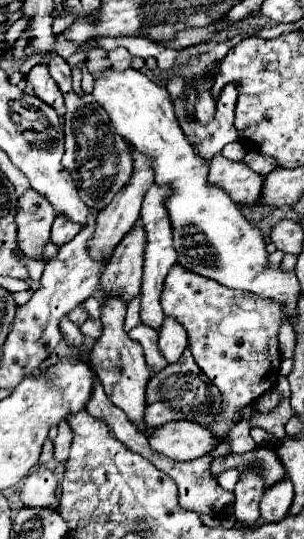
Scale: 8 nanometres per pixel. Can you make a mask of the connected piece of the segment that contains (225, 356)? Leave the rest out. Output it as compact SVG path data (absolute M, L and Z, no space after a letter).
M174 265L164 283L162 309L168 317L182 323L188 333L188 349L192 351L194 361L222 391L220 417L208 427L222 439L228 429L238 423L236 409L256 401L276 385L282 361L278 349L278 331L282 325L280 305L248 291L234 291Z

